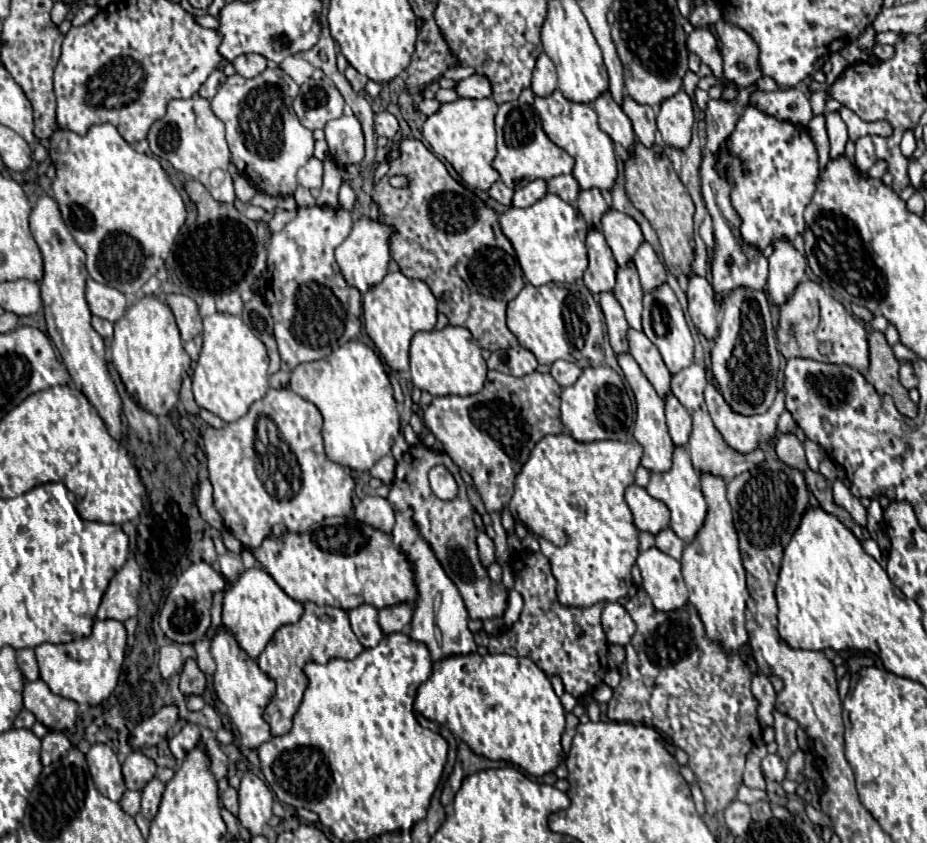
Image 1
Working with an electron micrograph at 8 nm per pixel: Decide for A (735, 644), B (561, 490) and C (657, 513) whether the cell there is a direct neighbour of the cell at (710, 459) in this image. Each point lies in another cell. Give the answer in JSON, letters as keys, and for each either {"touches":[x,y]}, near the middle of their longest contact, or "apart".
{"A":{"touches":[714,474]},"B":"apart","C":"apart"}

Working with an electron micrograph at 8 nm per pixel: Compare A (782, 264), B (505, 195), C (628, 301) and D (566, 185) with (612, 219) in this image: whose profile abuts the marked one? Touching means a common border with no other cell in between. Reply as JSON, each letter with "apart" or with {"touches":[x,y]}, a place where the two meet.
{"A":"apart","B":"apart","C":{"touches":[624,264]},"D":"apart"}

